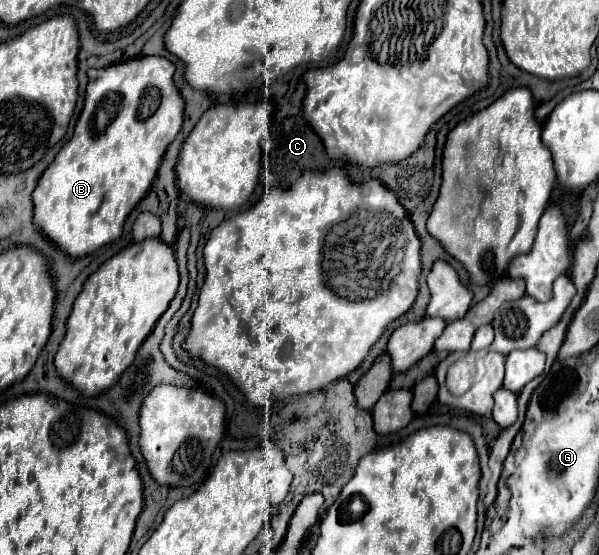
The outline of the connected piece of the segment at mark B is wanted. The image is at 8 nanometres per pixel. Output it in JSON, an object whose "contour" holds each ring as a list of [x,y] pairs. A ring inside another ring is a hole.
{"contour":[[[139,56],[139,58],[133,58],[133,60],[127,60],[127,62],[117,62],[117,64],[111,64],[107,68],[101,68],[101,70],[89,70],[87,76],[89,76],[89,84],[87,84],[87,90],[85,90],[85,104],[83,104],[83,112],[77,120],[77,126],[73,130],[73,136],[71,140],[59,150],[59,154],[55,156],[55,160],[49,164],[49,168],[43,172],[43,176],[39,178],[39,184],[33,192],[33,204],[35,204],[35,224],[67,254],[71,254],[73,258],[81,258],[81,256],[87,256],[95,250],[99,250],[101,246],[105,244],[111,244],[113,240],[117,240],[121,236],[121,228],[125,224],[125,218],[129,216],[129,212],[137,206],[137,202],[147,194],[147,190],[151,188],[151,182],[157,174],[157,168],[161,164],[161,158],[167,150],[167,146],[173,142],[173,138],[177,136],[177,132],[181,130],[181,124],[183,124],[183,98],[179,94],[179,90],[175,88],[175,82],[173,82],[173,64],[161,56]]]}

